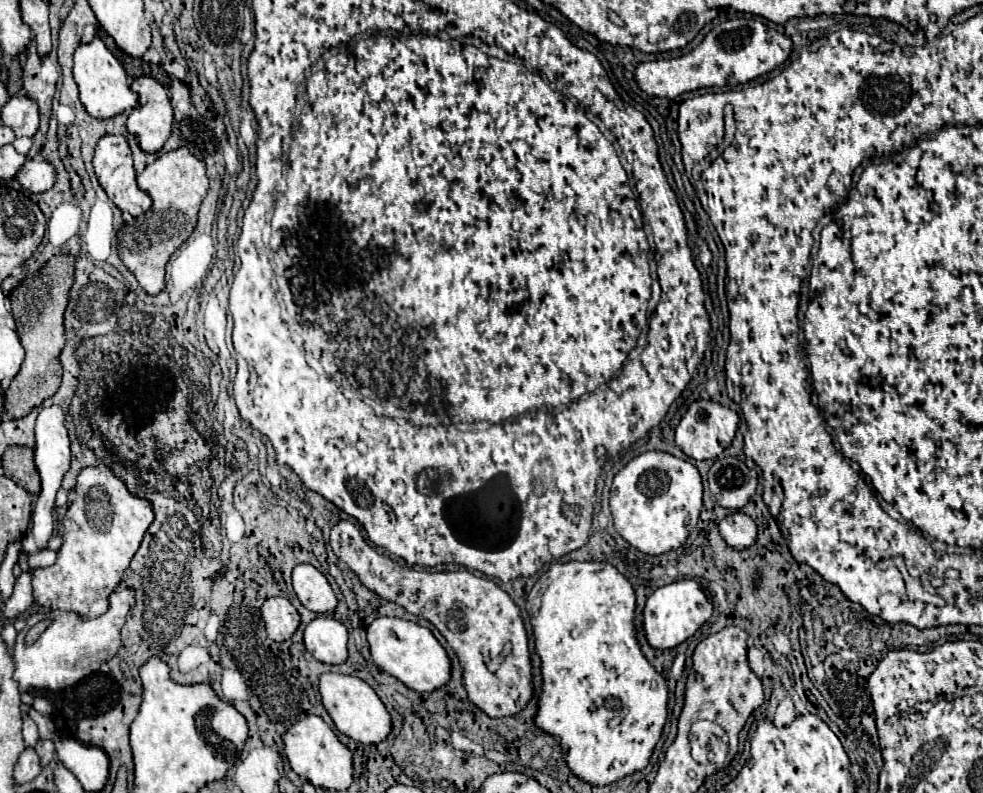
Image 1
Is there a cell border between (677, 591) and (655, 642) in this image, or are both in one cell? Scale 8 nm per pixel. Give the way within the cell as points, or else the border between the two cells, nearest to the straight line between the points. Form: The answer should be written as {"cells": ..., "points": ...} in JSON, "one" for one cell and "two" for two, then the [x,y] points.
{"cells":"one","points":[[661,618]]}

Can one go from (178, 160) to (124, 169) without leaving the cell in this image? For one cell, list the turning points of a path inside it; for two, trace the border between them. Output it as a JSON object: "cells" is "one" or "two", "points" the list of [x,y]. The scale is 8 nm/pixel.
{"cells":"two","points":[[136,217],[145,214],[148,210],[151,210],[152,205],[151,196],[147,195],[147,192],[144,192],[138,186],[137,174]]}

